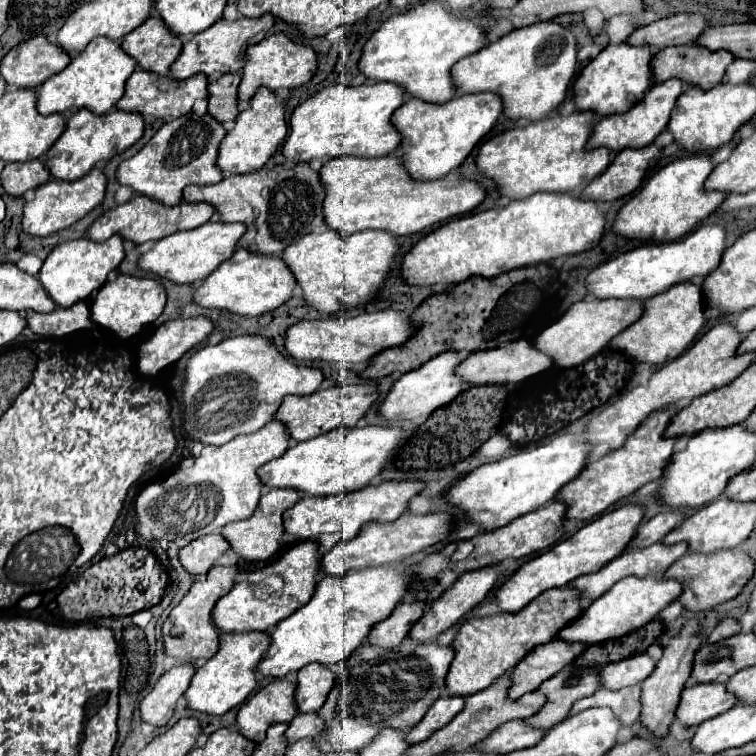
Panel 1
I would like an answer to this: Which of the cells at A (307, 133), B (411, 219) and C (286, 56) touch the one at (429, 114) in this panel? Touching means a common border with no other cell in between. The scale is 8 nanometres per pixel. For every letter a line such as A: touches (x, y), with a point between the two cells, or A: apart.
A: touches (396, 126)
B: touches (415, 177)
C: apart

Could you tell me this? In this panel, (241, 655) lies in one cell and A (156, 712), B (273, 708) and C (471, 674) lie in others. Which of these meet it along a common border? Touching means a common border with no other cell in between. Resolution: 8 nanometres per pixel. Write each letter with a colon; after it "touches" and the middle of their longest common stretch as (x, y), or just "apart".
A: touches (191, 679)
B: touches (247, 699)
C: apart

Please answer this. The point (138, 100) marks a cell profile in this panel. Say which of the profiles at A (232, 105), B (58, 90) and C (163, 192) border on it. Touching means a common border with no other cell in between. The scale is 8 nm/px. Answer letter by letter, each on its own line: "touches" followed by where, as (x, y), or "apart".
A: touches (208, 89)
B: touches (124, 86)
C: touches (179, 117)

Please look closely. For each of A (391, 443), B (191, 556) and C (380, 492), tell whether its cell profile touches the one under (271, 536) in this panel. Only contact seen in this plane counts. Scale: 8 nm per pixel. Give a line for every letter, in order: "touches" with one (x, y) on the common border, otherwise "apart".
A: touches (287, 487)
B: touches (225, 538)
C: touches (285, 511)

